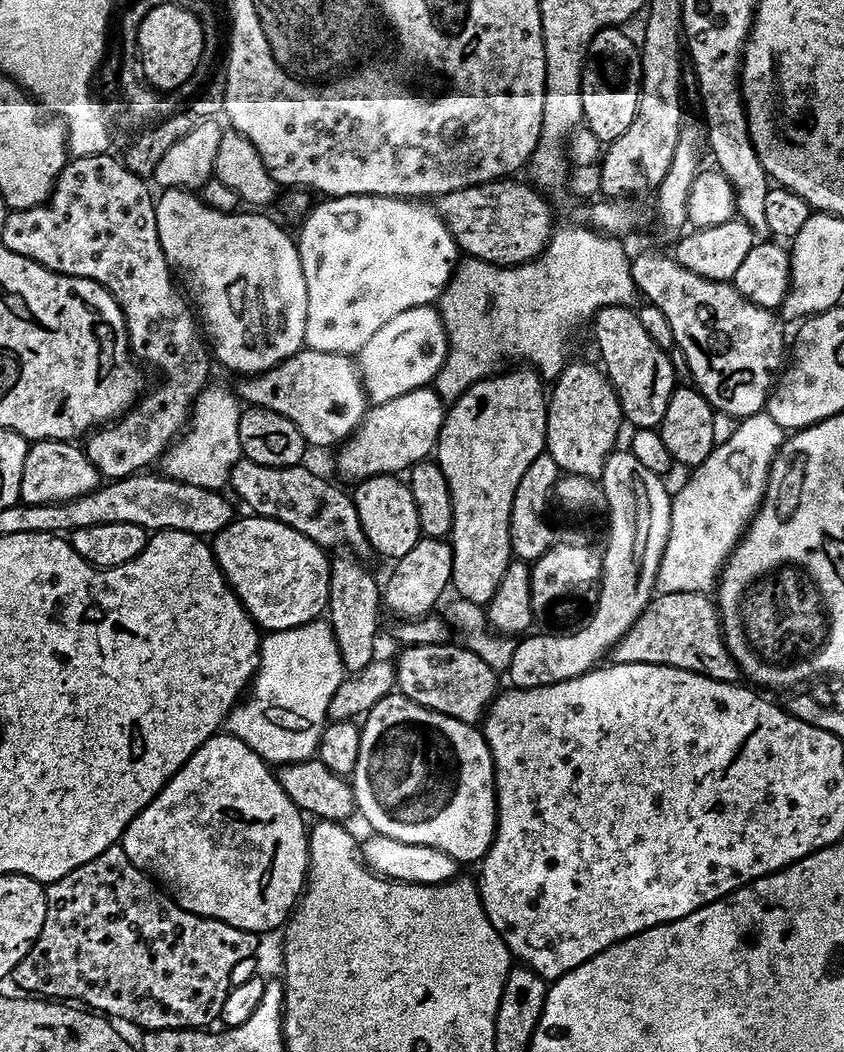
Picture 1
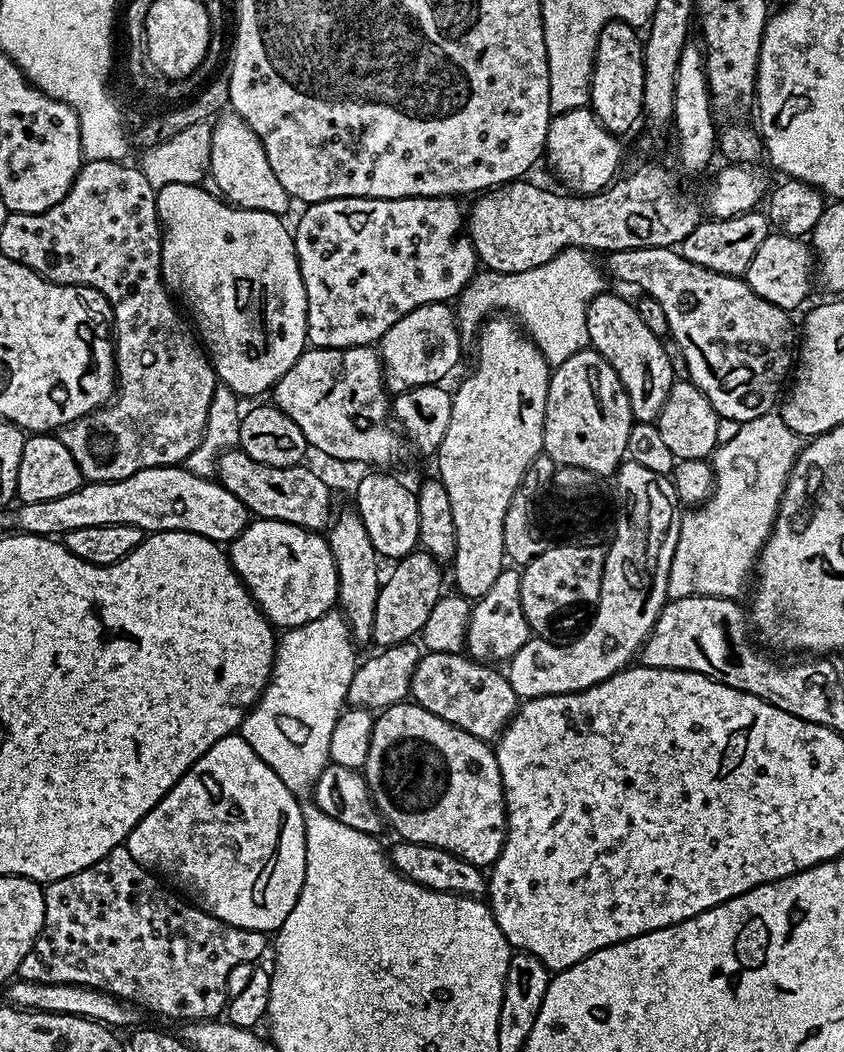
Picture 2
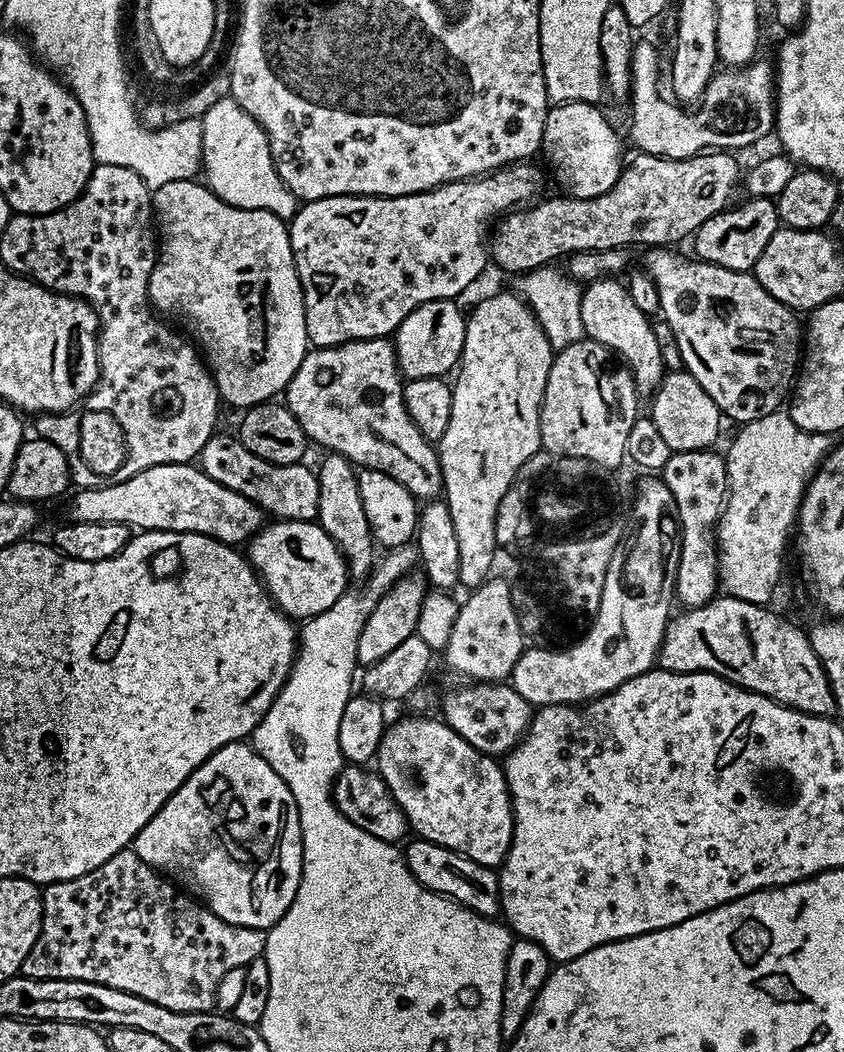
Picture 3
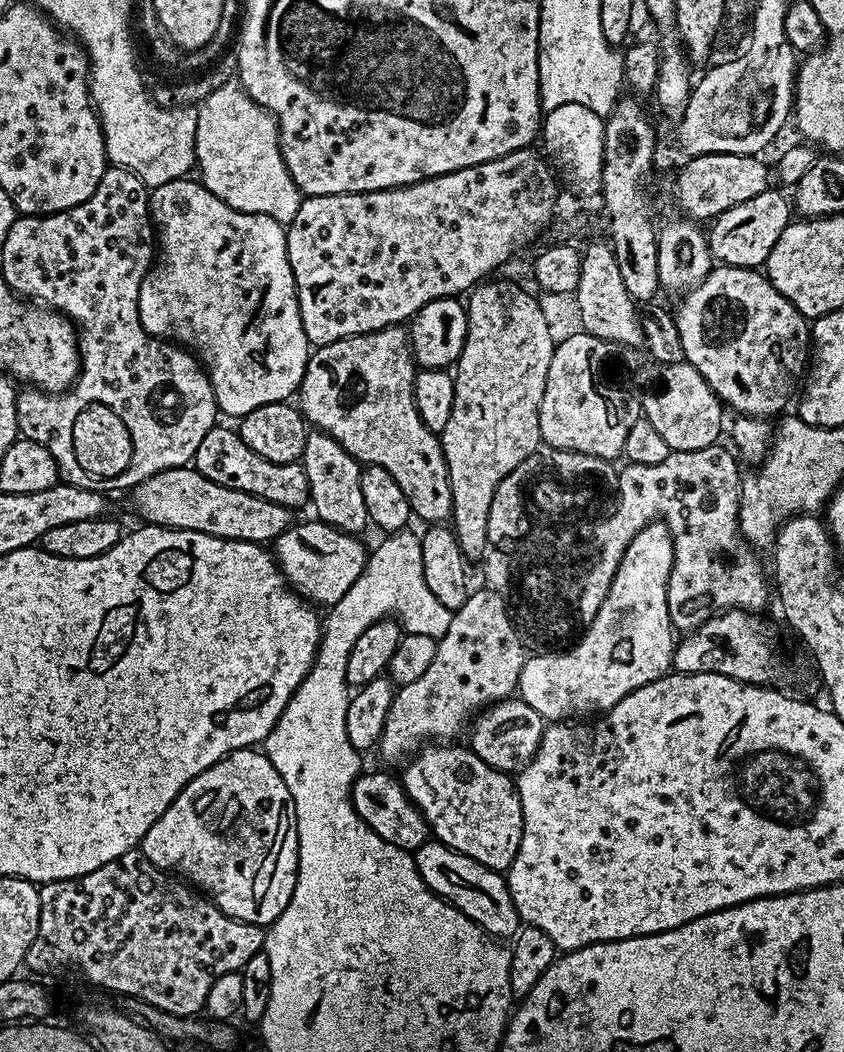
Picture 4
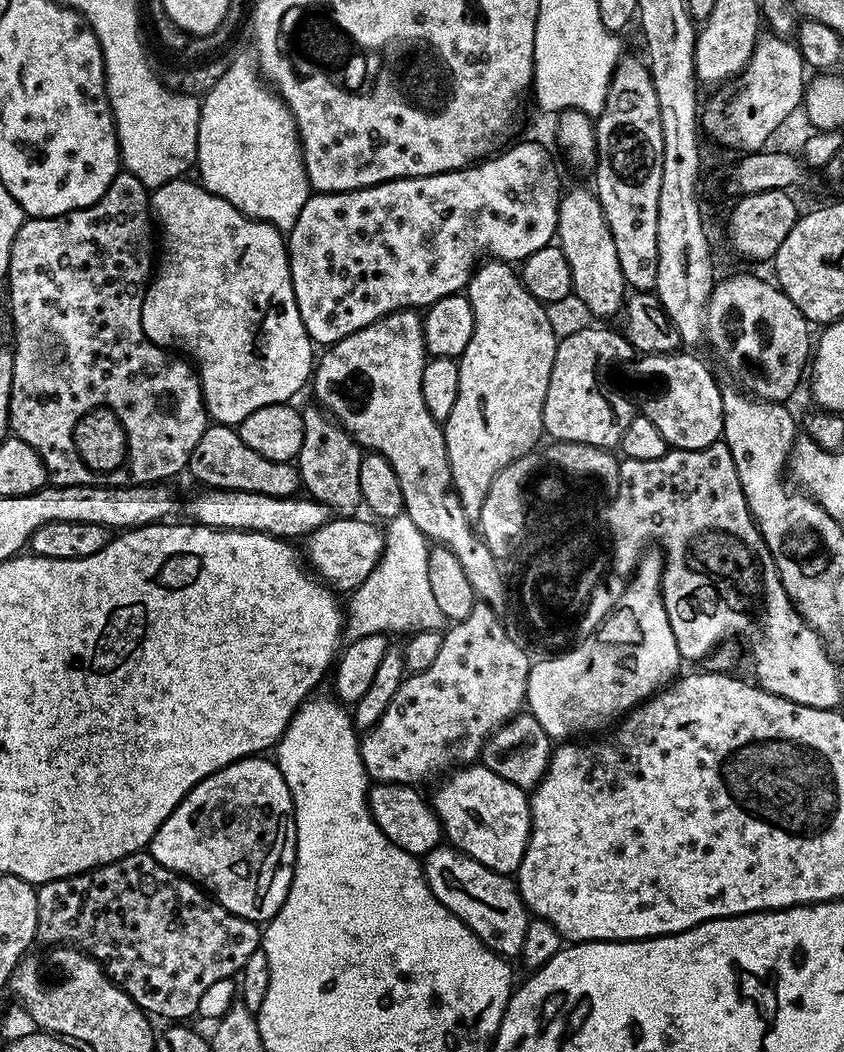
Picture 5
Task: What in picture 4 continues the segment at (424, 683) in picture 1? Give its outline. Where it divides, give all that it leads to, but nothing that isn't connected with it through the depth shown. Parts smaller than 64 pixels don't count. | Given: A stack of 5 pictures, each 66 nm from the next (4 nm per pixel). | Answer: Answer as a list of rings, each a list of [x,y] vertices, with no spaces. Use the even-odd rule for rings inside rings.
[[[519,698],[497,700],[471,721],[470,747],[473,754],[482,758],[482,762],[486,762],[486,766],[505,774],[516,774],[534,758],[545,727],[544,717],[540,716],[538,710],[534,710],[534,706],[530,706],[525,700]]]

